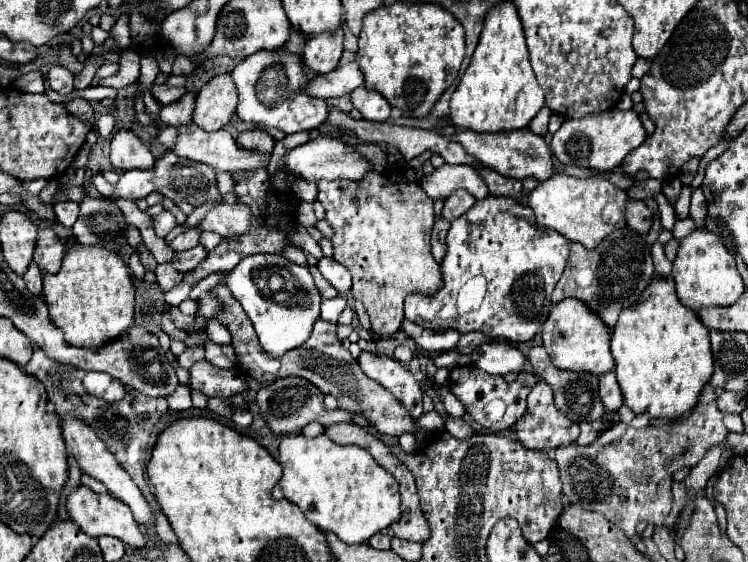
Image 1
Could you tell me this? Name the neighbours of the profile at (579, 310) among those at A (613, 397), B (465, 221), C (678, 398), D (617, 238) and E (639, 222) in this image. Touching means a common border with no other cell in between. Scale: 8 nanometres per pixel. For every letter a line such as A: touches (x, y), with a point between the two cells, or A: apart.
A: touches (607, 372)
B: touches (547, 317)
C: touches (610, 350)
D: touches (588, 306)
E: apart

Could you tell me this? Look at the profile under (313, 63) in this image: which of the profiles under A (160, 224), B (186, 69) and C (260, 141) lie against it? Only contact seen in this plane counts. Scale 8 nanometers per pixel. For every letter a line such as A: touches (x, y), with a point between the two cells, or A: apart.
A: apart
B: apart
C: apart

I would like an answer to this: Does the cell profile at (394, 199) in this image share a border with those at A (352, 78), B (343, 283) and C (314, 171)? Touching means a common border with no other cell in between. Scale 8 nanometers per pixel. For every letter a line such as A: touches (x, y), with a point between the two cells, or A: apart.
A: apart
B: touches (347, 269)
C: touches (343, 178)

